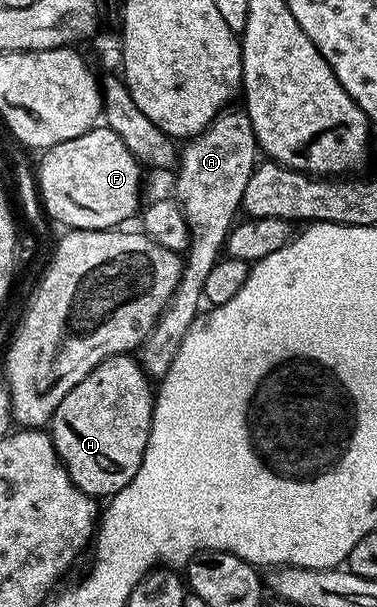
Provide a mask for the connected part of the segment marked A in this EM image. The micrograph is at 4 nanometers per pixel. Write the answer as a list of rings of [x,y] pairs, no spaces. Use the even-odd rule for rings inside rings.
[[[229,108],[218,114],[213,119],[213,123],[202,134],[197,134],[194,138],[190,138],[184,143],[183,149],[179,154],[179,161],[175,171],[175,177],[177,177],[175,201],[181,207],[183,216],[189,225],[189,248],[183,254],[181,275],[175,292],[169,297],[169,302],[163,308],[155,328],[151,328],[151,332],[139,347],[141,366],[150,379],[153,380],[164,378],[165,373],[171,368],[171,364],[191,328],[191,324],[199,317],[197,305],[202,305],[205,296],[203,284],[207,280],[207,272],[211,272],[211,268],[215,268],[215,264],[222,257],[225,237],[229,235],[230,230],[235,225],[235,219],[238,217],[236,214],[239,214],[241,210],[243,192],[247,192],[247,180],[253,175],[253,168],[259,162],[257,137],[251,128],[249,115],[245,113],[244,109],[233,109]]]

